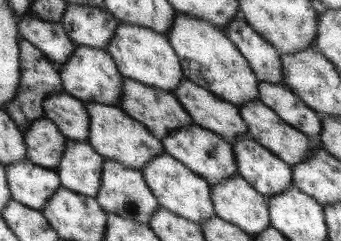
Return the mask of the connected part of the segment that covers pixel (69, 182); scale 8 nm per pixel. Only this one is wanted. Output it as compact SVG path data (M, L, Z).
M65 139L55 170L60 186L80 196L95 198L101 183L102 160L86 141Z

